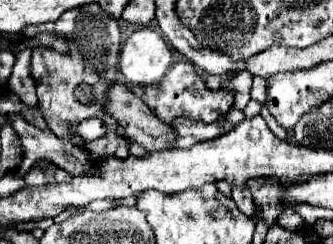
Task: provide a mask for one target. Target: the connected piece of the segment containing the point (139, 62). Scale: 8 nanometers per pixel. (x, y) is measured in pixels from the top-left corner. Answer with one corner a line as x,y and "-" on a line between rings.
155,30
131,34
119,54
119,70
127,84
155,84
173,62
171,48

